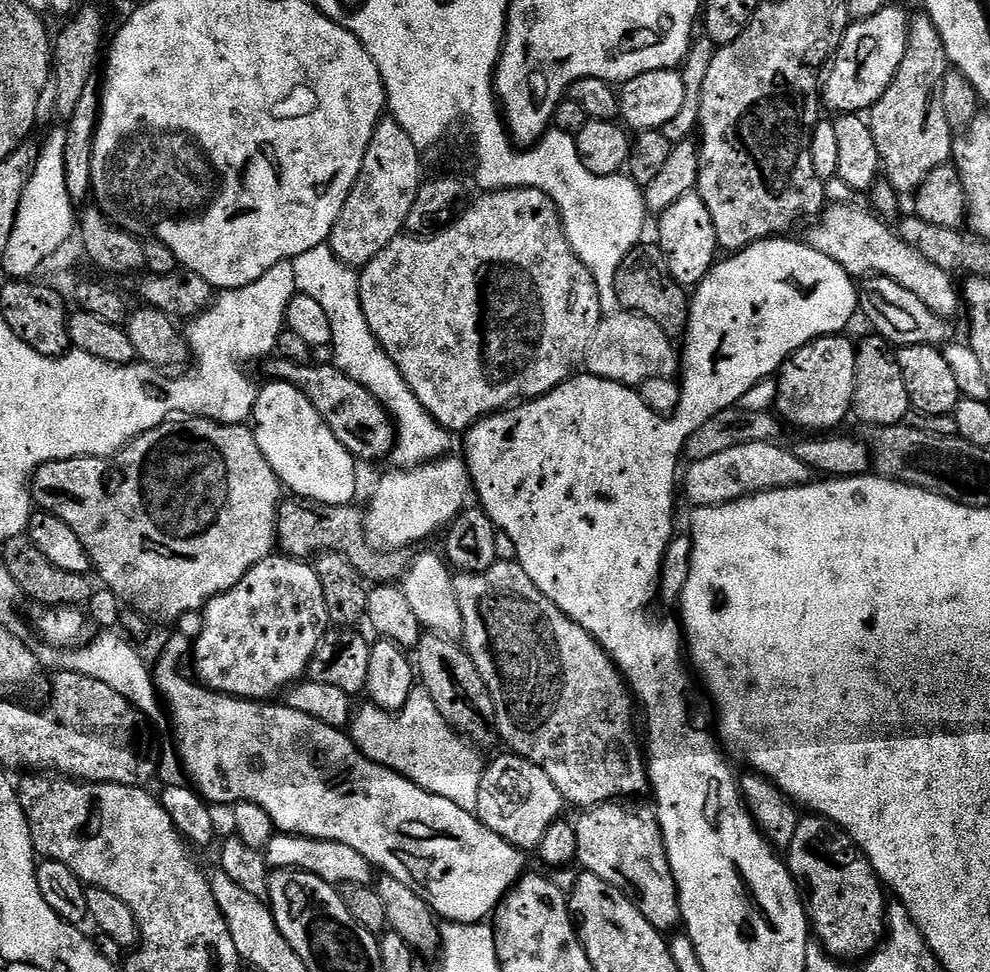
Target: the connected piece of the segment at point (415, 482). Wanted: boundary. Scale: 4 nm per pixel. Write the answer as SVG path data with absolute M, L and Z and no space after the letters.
M449 454L417 468L391 470L377 482L368 512L366 508L363 513L364 534L375 551L386 553L411 549L411 544L434 535L439 528L440 531L447 529L464 511L469 503L470 477L467 463L457 456Z

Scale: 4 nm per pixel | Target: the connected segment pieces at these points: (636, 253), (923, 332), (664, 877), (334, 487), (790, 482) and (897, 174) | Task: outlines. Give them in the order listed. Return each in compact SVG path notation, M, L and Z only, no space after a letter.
M659 246L644 247L633 248L616 271L616 293L621 309L637 312L639 316L650 318L650 322L658 322L668 336L683 337L688 327L689 293L685 285L679 284L670 274L668 259Z
M869 276L859 285L858 308L866 319L872 323L871 331L888 341L892 346L918 346L934 344L943 346L953 339L952 328L945 317L934 314L918 298L918 294L910 294L906 286L898 286L898 282L885 276Z
M609 802L598 804L595 808L590 808L579 813L580 821L575 821L574 827L578 834L578 850L576 859L579 867L585 872L592 872L602 882L610 882L622 893L628 896L634 906L662 934L673 931L672 927L681 923L680 919L680 899L676 890L674 876L670 870L670 864L666 858L666 848L664 839L660 833L660 824L656 821L656 812L651 807L648 808L627 808L624 802Z
M269 381L257 391L253 432L281 485L295 497L322 505L350 506L358 490L358 462L338 441L313 403L292 383Z
M776 442L746 443L733 449L722 450L713 457L693 461L688 467L682 490L693 503L693 507L719 507L730 501L740 500L756 492L768 492L774 488L793 488L811 484L814 471L798 458L787 447L779 448Z
M927 14L919 15L911 17L906 54L902 58L902 66L898 66L898 74L894 74L894 82L890 82L886 94L878 98L867 117L868 125L872 127L874 134L874 142L878 145L883 175L898 194L915 193L930 174L930 170L938 170L938 166L949 163L952 158L954 130L946 118L946 110L942 110L942 82L950 70L948 55L944 52L932 19Z

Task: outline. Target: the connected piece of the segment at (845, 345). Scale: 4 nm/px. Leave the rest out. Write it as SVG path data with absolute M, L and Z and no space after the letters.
M844 334L819 336L799 348L782 365L775 377L774 412L785 425L793 424L804 434L828 434L838 429L836 427L850 416L856 385L857 345L851 344L846 337Z

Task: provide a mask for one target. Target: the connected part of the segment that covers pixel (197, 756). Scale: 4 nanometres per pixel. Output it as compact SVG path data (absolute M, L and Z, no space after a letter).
M177 630L171 634L160 652L160 661L154 664L156 691L166 705L170 724L172 720L176 727L174 744L187 779L196 780L196 792L209 805L231 806L249 800L270 814L277 833L342 842L358 850L358 854L383 875L406 882L406 886L427 902L441 921L453 924L487 921L504 900L505 893L525 875L525 853L521 849L494 834L494 830L483 824L465 805L430 794L402 774L366 758L353 744L351 735L341 729L326 726L284 702L241 700L213 692L179 676L180 663L190 652L190 640Z

